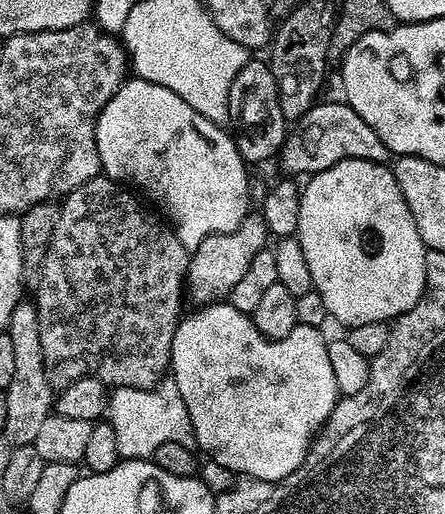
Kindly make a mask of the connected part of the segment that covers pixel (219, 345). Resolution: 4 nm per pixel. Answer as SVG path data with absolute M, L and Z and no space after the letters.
M215 303L203 305L193 310L195 313L187 312L182 320L178 322L174 338L172 339L172 351L170 352L169 372L172 374L176 386L180 389L180 396L184 399L184 406L188 409L188 417L191 420L192 431L197 448L207 453L216 464L222 469L231 469L234 473L242 473L243 478L255 481L279 481L292 471L296 471L304 463L306 453L310 449L310 442L314 440L319 429L325 425L330 418L330 412L339 399L338 388L336 387L336 374L332 372L332 362L328 360L327 338L322 329L313 329L307 325L299 325L284 339L270 340L261 333L253 320L247 314L236 311L229 303Z

